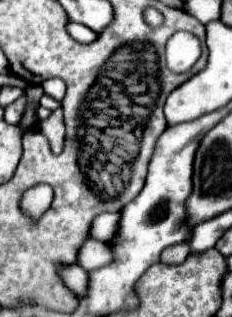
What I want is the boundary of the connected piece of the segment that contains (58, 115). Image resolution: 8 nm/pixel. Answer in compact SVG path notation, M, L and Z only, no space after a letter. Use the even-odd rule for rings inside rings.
M56 109L50 113L48 119L38 123L38 131L42 135L46 135L46 139L50 141L50 149L52 153L60 155L62 153L62 145L64 145L64 121L62 121L62 109Z

